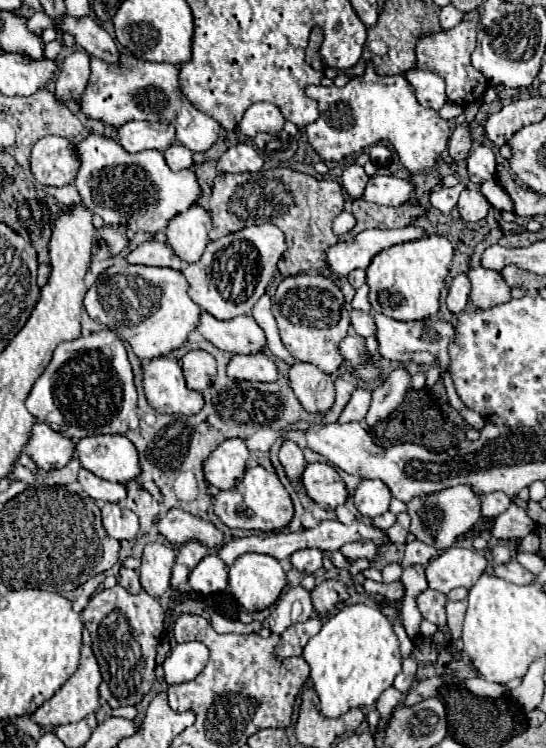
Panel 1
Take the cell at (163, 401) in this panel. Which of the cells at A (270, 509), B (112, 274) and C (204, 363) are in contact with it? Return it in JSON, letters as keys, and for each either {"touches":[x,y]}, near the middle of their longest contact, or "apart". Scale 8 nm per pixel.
{"A":"apart","B":{"touches":[157,357]},"C":{"touches":[185,380]}}

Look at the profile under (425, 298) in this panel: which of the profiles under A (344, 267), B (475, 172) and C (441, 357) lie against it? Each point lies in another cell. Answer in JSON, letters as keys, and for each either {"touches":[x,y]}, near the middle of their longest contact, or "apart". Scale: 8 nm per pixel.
{"A":{"touches":[391,246]},"B":"apart","C":{"touches":[399,319]}}

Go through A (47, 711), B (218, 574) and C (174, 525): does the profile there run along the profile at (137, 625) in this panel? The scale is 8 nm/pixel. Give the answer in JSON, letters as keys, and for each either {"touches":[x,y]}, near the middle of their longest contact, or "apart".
{"A":{"touches":[99,671]},"B":"apart","C":"apart"}

